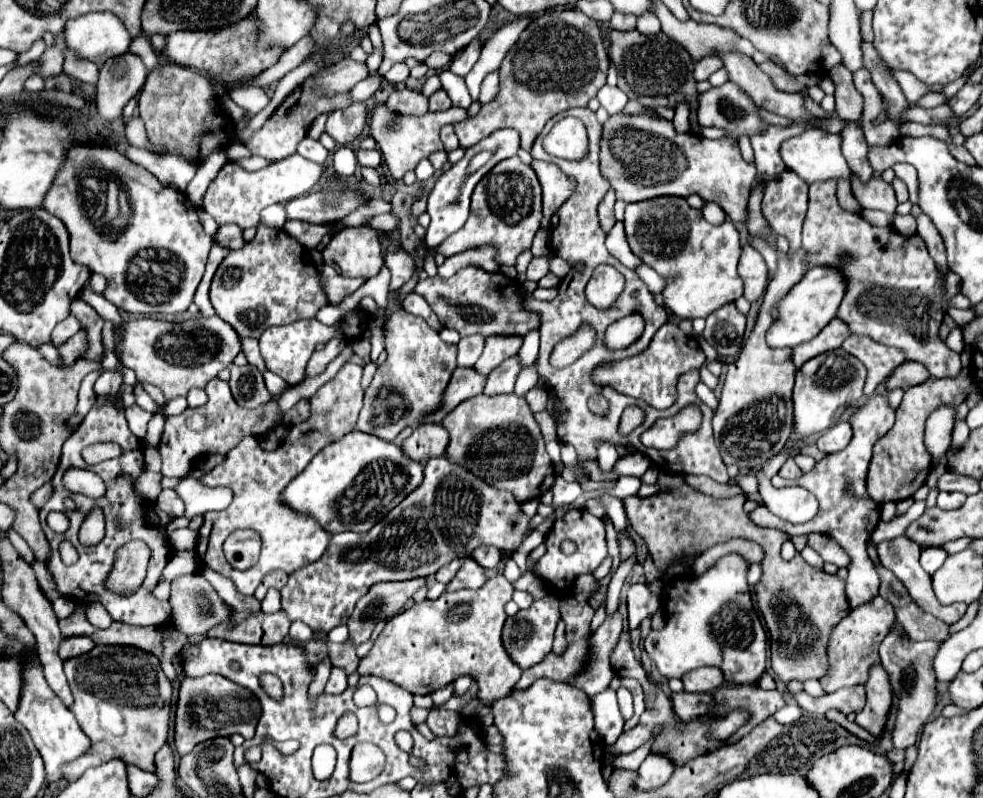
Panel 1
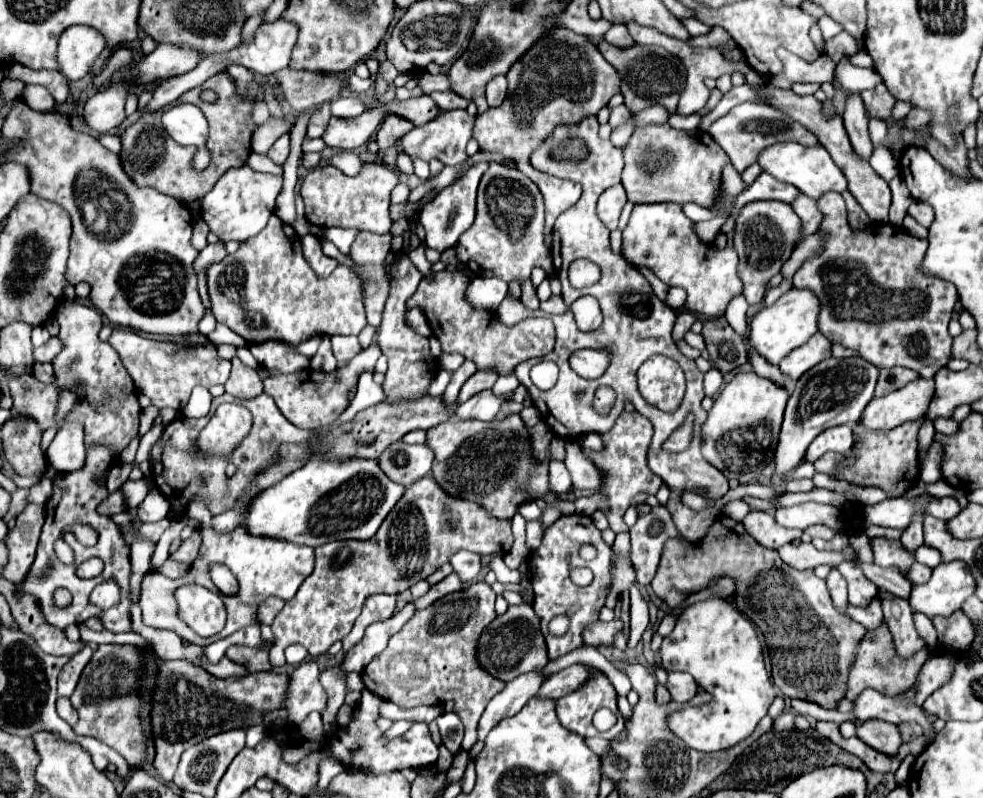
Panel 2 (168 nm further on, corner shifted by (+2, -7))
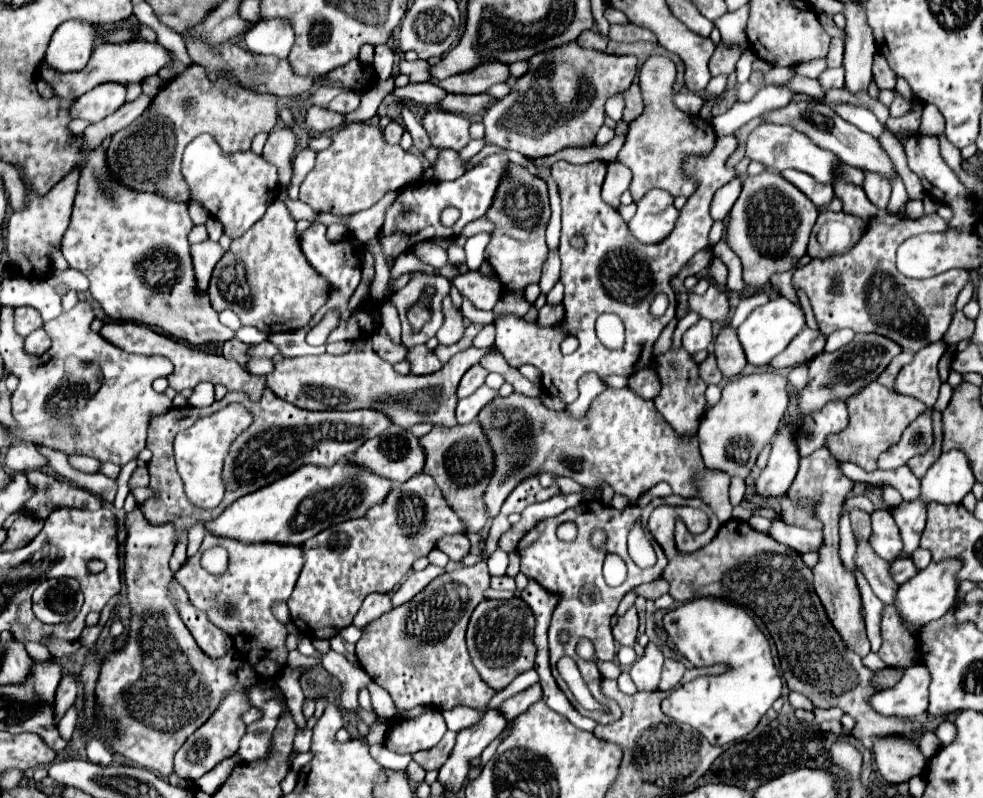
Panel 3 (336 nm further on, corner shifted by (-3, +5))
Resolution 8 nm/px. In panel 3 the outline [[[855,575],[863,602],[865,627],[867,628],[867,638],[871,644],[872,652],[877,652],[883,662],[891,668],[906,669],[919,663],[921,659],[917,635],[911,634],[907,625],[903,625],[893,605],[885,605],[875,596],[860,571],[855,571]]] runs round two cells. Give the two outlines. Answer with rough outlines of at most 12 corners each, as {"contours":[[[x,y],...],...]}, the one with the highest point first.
{"contours":[[[860,571],[855,575],[863,602],[872,652],[882,645],[881,615],[885,604]],[[893,605],[882,611],[878,656],[888,667],[921,661],[917,635]]]}

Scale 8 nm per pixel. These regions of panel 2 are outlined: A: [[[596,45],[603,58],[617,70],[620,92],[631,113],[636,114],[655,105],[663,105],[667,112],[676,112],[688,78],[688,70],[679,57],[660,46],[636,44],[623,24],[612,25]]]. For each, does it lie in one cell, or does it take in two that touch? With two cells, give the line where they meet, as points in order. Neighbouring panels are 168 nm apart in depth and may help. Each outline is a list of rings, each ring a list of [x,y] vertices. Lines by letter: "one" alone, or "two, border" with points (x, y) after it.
A: two, border (603, 37), (608, 43), (619, 47), (635, 44)

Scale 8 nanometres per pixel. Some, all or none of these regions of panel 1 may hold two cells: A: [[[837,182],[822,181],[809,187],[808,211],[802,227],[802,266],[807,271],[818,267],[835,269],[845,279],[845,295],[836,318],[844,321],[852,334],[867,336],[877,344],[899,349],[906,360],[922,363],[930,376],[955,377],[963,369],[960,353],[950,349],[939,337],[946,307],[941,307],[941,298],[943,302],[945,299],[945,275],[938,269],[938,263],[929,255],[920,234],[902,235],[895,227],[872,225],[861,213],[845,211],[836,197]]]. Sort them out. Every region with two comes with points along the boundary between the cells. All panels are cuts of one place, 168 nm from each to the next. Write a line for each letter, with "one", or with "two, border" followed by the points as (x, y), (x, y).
A: one

